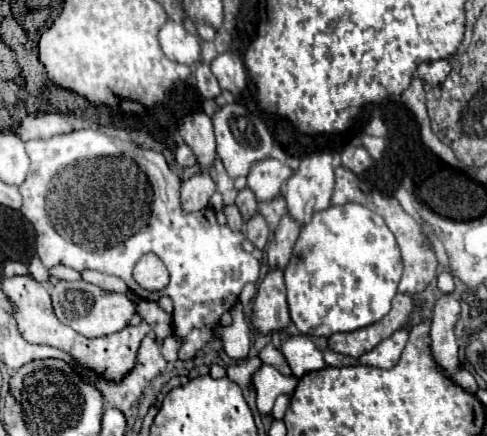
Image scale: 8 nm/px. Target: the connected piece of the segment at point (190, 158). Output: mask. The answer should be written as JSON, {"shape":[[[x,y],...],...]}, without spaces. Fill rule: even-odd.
{"shape":[[[180,144],[178,150],[176,150],[176,162],[182,166],[182,168],[188,168],[188,166],[194,166],[196,164],[196,158],[192,154],[192,150],[186,146],[186,144]]]}

